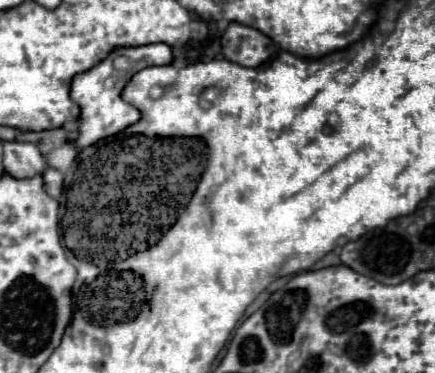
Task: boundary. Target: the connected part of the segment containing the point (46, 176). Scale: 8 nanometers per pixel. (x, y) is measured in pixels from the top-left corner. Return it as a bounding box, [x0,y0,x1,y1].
[43,169,63,197]

